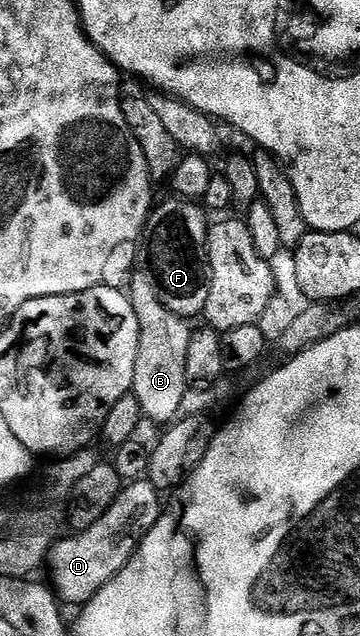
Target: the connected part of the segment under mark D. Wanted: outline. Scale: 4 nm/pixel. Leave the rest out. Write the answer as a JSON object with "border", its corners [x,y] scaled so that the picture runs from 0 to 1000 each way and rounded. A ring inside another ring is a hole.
{"border":[[[397,750],[353,758],[342,764],[339,774],[322,781],[322,788],[311,788],[300,807],[289,807],[289,813],[278,813],[278,819],[267,819],[267,825],[244,825],[244,832],[186,840],[186,847],[164,846],[142,858],[133,874],[133,892],[139,885],[133,917],[175,950],[233,951],[256,939],[267,939],[275,926],[300,920],[300,914],[311,914],[311,907],[322,907],[322,901],[333,901],[333,895],[344,895],[344,888],[392,857],[394,846],[417,836],[422,825],[433,825],[439,811],[456,802],[456,791],[439,785],[447,785],[444,774],[419,763],[414,752]]]}

